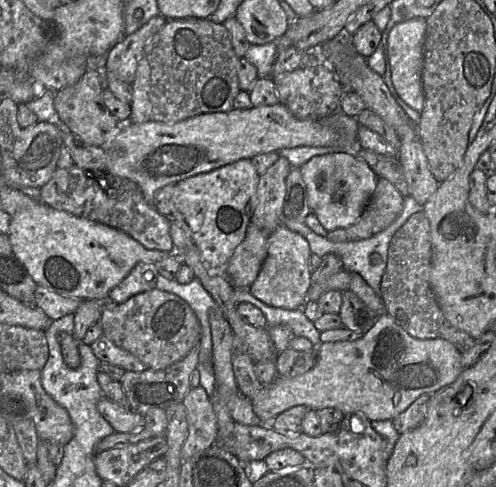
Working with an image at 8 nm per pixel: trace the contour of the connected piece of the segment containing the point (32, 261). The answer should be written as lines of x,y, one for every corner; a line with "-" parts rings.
41,201
12,216
8,237
13,254
26,267
37,285
46,287
59,295
82,300
108,299
111,289
119,284
137,263
155,264
171,254
171,252
146,249
120,230
55,209

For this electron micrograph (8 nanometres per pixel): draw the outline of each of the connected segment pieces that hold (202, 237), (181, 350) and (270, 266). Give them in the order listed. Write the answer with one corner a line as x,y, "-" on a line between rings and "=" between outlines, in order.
243,158
243,159
237,160
233,163
216,168
212,171
199,173
199,174
185,178
183,180
180,180
175,183
175,189
174,189
174,193
172,196
172,203
175,208
176,221
173,221
173,223
176,223
179,226
181,226
182,229
190,236
194,246
196,246
198,248
201,259
207,269
224,270
225,276
226,276
227,263
229,262
230,258
234,254
236,248
244,240
248,224
251,220
255,207
258,203
257,189
258,189
259,178
260,178
260,175
257,173
254,165
251,162
251,159
=
156,288
123,303
107,302
99,320
102,335
136,356
148,369
160,370
184,358
200,342
201,326
189,304
=
281,224
268,239
267,255
256,280
249,288
250,293
272,307
302,309
312,284
311,255
307,240

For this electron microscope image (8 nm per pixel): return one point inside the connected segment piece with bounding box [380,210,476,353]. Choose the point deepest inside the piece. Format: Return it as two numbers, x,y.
405,289

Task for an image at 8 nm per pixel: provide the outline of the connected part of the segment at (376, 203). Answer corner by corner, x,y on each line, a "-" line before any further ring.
378,178
375,191
359,220
348,228
328,232
327,239
335,243
368,239
391,225
403,205
404,197
395,186

